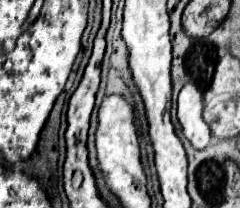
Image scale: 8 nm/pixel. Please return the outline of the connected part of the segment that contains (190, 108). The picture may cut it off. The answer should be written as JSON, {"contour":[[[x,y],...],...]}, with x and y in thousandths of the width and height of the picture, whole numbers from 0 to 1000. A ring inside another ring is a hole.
{"contour":[[[792,389],[758,418],[742,457],[742,582],[758,601],[767,659],[808,716],[850,716],[875,678],[875,611],[842,572],[842,447]]]}

